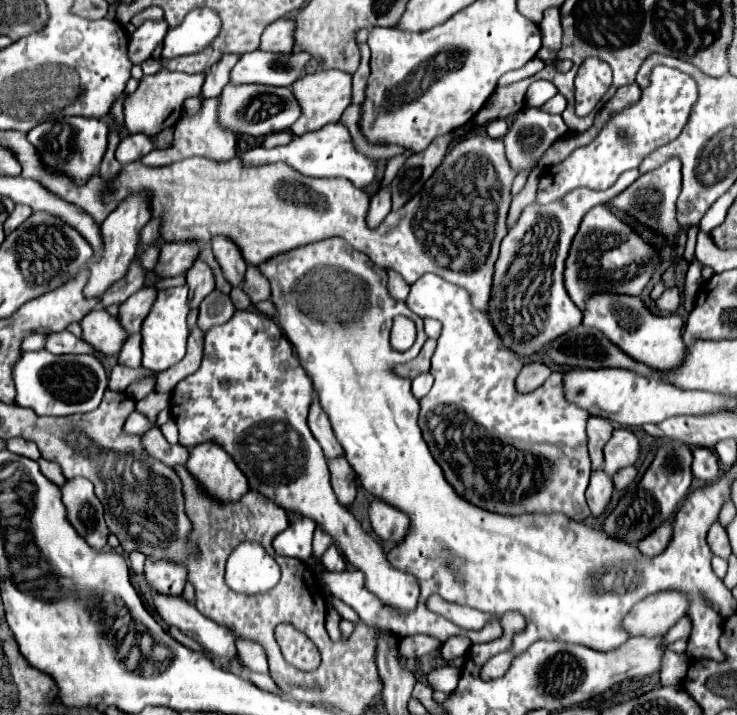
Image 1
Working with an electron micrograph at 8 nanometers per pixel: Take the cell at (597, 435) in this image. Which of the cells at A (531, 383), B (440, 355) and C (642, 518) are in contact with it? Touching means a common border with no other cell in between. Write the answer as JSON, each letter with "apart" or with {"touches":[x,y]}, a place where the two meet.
{"A":"apart","B":{"touches":[586,443]},"C":"apart"}

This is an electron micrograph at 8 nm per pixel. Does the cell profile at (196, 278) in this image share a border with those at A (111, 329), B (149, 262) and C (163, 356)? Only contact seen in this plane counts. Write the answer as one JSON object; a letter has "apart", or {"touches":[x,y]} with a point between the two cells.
{"A":"apart","B":"apart","C":{"touches":[188,296]}}

